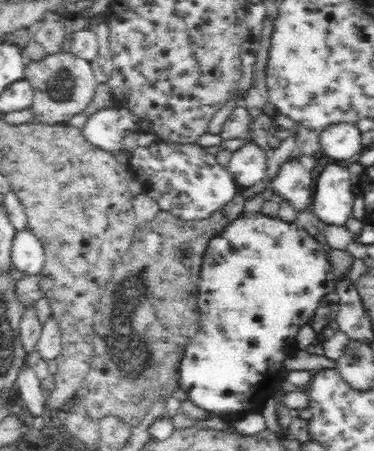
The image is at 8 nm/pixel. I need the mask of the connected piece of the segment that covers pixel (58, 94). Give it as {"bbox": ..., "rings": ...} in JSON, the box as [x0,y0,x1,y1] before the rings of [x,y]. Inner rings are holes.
{"bbox":[23,52,96,124],"rings":[[[71,52],[49,54],[38,63],[28,60],[23,78],[31,81],[36,92],[30,107],[34,115],[33,120],[45,124],[67,123],[75,115],[83,113],[94,97],[96,77],[90,61]]]}

